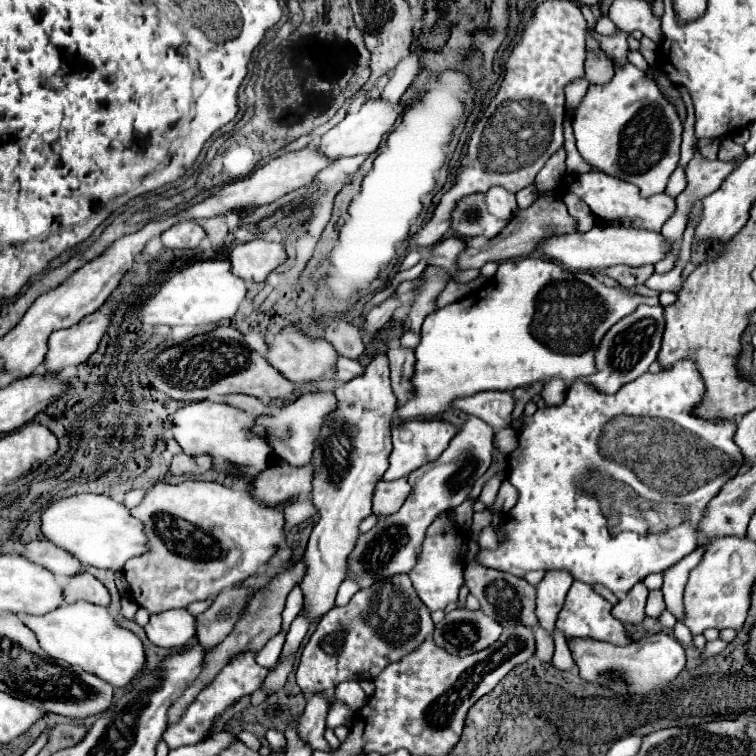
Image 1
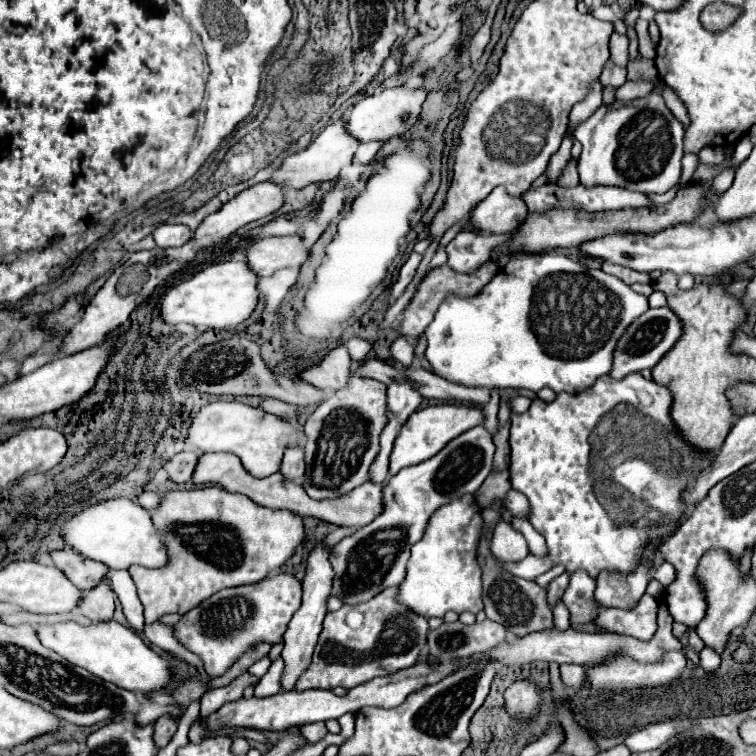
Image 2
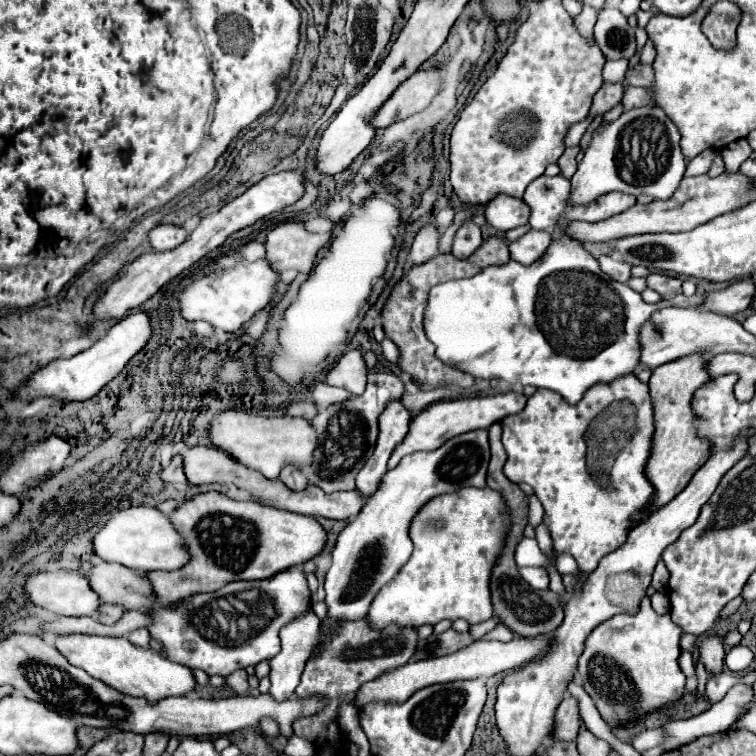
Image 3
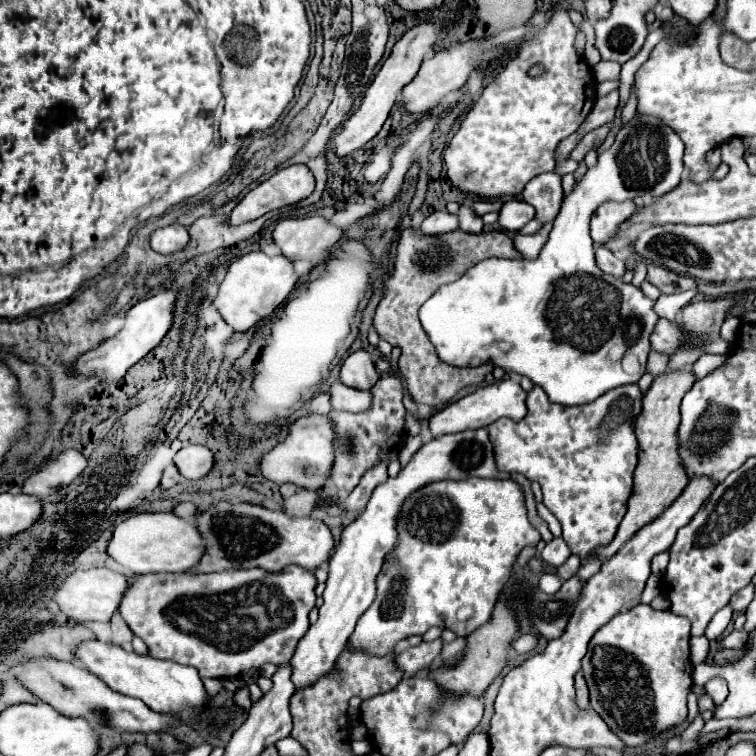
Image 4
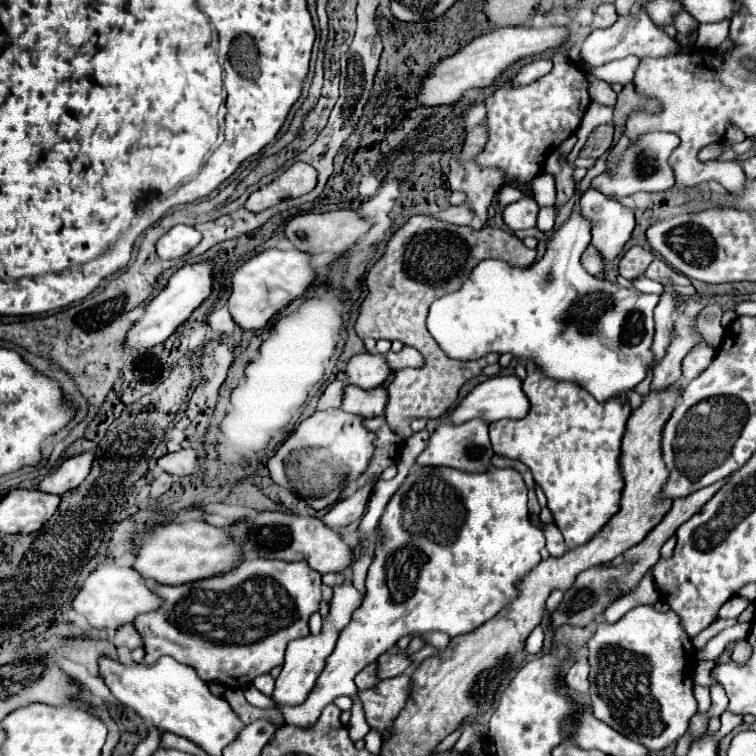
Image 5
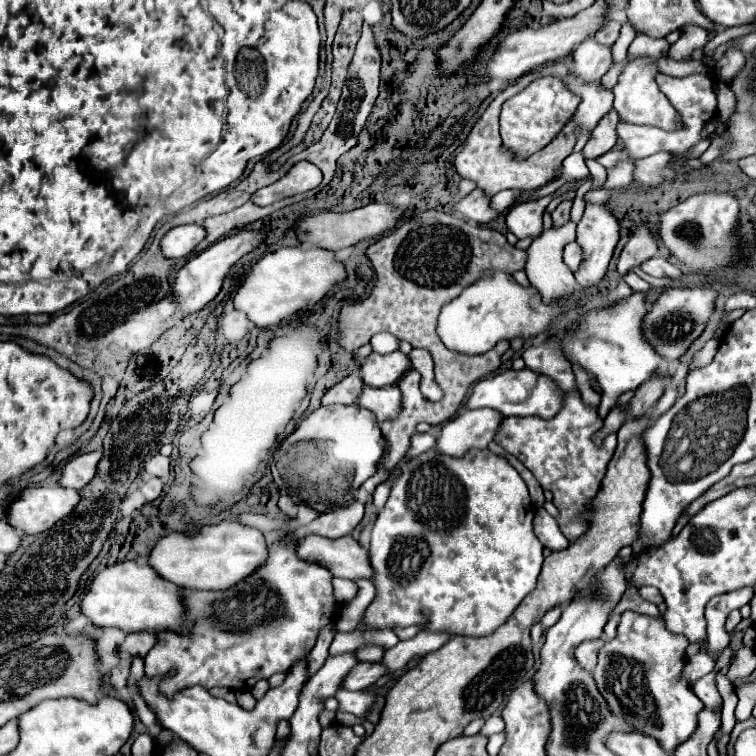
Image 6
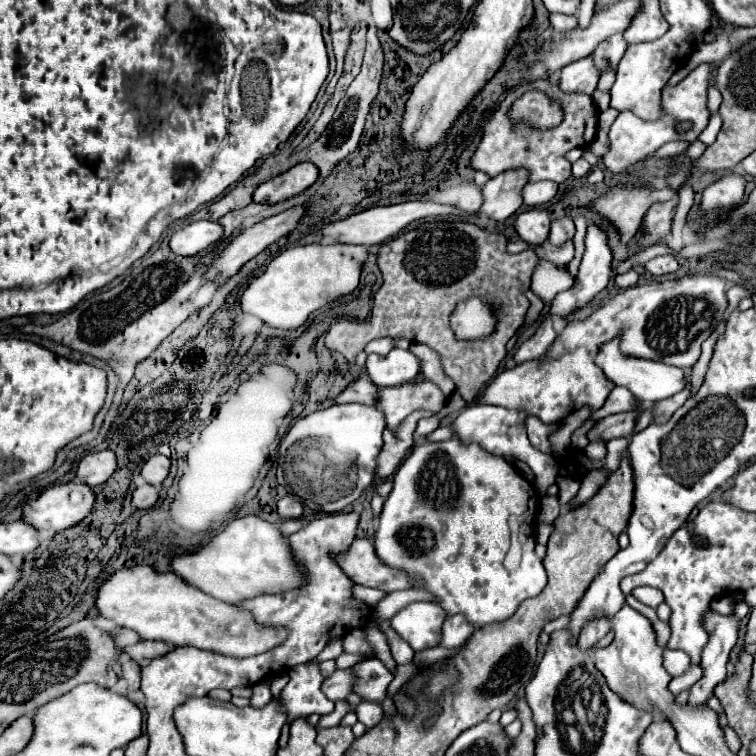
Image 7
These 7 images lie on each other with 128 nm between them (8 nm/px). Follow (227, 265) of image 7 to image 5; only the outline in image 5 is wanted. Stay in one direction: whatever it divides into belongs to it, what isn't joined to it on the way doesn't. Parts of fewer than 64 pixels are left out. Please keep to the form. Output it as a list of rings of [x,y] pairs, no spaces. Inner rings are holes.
[[[214,260],[186,264],[180,270],[176,270],[168,280],[168,286],[158,296],[152,298],[152,302],[146,306],[146,314],[128,332],[128,348],[156,346],[164,342],[170,334],[174,334],[174,330],[182,322],[186,322],[188,316],[212,294],[212,270],[214,270]]]

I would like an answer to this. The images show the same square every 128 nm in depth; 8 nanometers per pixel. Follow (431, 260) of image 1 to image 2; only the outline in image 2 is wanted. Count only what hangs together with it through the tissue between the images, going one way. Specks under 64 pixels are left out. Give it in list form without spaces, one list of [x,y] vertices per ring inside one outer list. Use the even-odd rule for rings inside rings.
[[[462,230],[456,238],[446,246],[448,266],[456,272],[474,272],[480,264],[490,260],[490,252],[494,246],[508,242],[511,233],[478,234],[472,230]]]

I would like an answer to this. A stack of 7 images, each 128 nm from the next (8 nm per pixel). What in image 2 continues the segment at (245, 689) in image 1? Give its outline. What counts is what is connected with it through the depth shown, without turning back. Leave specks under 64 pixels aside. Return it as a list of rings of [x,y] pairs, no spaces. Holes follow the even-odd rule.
[[[244,674],[244,676],[238,676],[236,680],[232,680],[232,684],[224,686],[224,688],[210,688],[210,690],[206,690],[204,696],[200,698],[200,702],[202,702],[200,714],[202,714],[202,716],[208,716],[208,714],[216,712],[222,704],[242,698],[242,690],[244,690],[246,686],[250,686],[250,684],[256,684],[256,682],[258,682],[256,676]]]

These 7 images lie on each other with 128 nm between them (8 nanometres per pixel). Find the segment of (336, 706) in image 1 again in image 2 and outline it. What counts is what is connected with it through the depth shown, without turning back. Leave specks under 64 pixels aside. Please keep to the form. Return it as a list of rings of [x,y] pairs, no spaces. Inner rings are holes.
[[[316,722],[299,727],[308,744],[320,741],[328,733],[325,722]]]

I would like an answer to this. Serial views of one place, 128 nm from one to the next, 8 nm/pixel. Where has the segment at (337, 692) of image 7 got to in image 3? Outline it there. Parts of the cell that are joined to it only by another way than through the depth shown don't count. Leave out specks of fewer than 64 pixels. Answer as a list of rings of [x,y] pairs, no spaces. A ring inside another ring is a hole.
[[[450,628],[442,634],[432,634],[430,638],[420,640],[414,656],[418,660],[426,660],[426,658],[432,658],[432,656],[446,656],[446,654],[452,654],[452,652],[456,652],[456,650],[460,650],[460,648],[472,644],[472,642],[474,642],[474,638],[468,632],[458,634]]]

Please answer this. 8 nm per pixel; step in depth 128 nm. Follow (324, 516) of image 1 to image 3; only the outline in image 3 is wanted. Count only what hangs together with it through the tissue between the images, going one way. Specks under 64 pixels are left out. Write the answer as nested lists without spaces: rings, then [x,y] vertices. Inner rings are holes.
[[[370,372],[368,386],[362,396],[354,396],[344,404],[332,404],[326,410],[320,410],[312,420],[318,430],[318,448],[314,452],[314,460],[308,468],[304,468],[304,476],[310,484],[320,486],[324,492],[336,490],[354,490],[356,474],[362,470],[366,460],[372,456],[376,438],[378,438],[378,418],[384,408],[402,398],[402,380],[392,372]],[[308,610],[302,618],[280,630],[282,650],[270,660],[270,696],[278,702],[294,696],[306,660],[318,640],[318,616]]]

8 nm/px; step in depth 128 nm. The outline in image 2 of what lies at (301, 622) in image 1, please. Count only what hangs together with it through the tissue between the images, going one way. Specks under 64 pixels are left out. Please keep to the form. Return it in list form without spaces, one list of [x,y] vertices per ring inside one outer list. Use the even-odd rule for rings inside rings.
[[[278,658],[278,660],[272,662],[270,670],[256,684],[254,694],[256,696],[270,696],[270,694],[280,692],[280,676],[282,676],[282,658]]]

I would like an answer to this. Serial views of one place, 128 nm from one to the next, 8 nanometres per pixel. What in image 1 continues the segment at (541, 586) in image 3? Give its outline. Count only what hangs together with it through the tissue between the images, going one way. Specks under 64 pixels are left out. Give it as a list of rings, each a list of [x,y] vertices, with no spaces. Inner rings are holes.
[[[680,360],[664,372],[658,372],[658,374],[646,372],[646,374],[638,376],[636,380],[624,384],[616,394],[604,394],[604,392],[596,390],[594,386],[590,386],[582,380],[576,380],[568,388],[566,400],[560,406],[538,408],[532,416],[522,416],[522,428],[518,432],[518,447],[508,456],[508,482],[518,490],[520,498],[518,498],[518,504],[506,514],[508,516],[508,520],[504,524],[506,542],[502,542],[496,550],[480,550],[480,554],[478,554],[480,564],[484,564],[486,568],[494,568],[494,570],[502,570],[502,572],[520,576],[520,578],[524,578],[532,570],[564,570],[564,572],[572,574],[574,580],[580,580],[586,584],[604,584],[614,594],[624,596],[636,582],[642,582],[648,574],[664,572],[666,568],[670,568],[672,564],[682,560],[686,554],[696,550],[696,524],[700,522],[700,516],[702,516],[708,500],[712,500],[712,496],[716,496],[716,492],[720,492],[722,484],[726,484],[732,476],[736,476],[742,468],[746,468],[744,458],[732,440],[734,432],[736,432],[736,428],[734,428],[736,424],[724,422],[724,420],[710,422],[710,420],[702,420],[702,418],[694,416],[694,406],[700,404],[702,396],[704,396],[704,384],[700,380],[696,364],[692,360]],[[610,420],[616,420],[616,422],[612,422],[612,426],[616,428],[616,436],[612,436],[612,440],[616,440],[616,446],[612,444],[612,454],[608,458],[608,454],[600,452],[598,438]],[[610,516],[632,516],[632,530],[618,532],[618,528],[610,528]]]

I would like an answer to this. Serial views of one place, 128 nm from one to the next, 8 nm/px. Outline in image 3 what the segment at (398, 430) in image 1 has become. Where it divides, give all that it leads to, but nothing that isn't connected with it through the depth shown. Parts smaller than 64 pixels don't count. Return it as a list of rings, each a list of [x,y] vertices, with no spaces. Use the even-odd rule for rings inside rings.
[[[506,392],[506,394],[495,394],[491,396],[478,396],[475,398],[459,398],[448,400],[448,402],[436,402],[422,410],[410,424],[410,432],[404,438],[404,442],[394,450],[390,456],[390,468],[396,468],[400,460],[408,454],[414,454],[418,450],[434,450],[440,448],[446,440],[464,434],[468,430],[478,430],[478,428],[490,428],[494,422],[500,422],[506,416],[522,412],[526,406],[526,396],[522,392]]]

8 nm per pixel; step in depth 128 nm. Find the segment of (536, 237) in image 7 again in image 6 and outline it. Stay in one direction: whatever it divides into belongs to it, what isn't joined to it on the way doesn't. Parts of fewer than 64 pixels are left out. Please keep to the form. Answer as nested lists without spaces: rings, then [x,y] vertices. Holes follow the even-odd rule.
[[[569,182],[560,187],[551,195],[538,198],[538,200],[528,200],[528,202],[518,202],[506,212],[506,226],[516,238],[536,238],[542,234],[542,214],[550,200],[563,195],[574,186],[574,182]],[[530,202],[540,202],[540,204],[530,204]]]

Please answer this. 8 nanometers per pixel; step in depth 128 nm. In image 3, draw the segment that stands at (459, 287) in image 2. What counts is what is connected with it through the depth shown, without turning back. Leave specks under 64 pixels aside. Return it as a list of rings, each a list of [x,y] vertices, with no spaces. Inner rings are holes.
[[[490,236],[488,240],[484,240],[484,244],[466,260],[456,260],[452,256],[452,252],[448,254],[436,254],[434,258],[430,258],[428,262],[424,264],[416,264],[408,270],[406,276],[400,278],[400,282],[392,288],[380,316],[382,316],[382,326],[384,326],[384,332],[386,336],[398,346],[400,350],[400,368],[404,366],[404,372],[410,374],[416,382],[420,382],[420,388],[422,390],[434,390],[438,386],[444,386],[444,384],[456,384],[460,388],[468,388],[474,384],[474,376],[462,372],[462,370],[456,370],[456,368],[450,368],[446,366],[444,362],[440,362],[436,356],[434,356],[434,348],[432,348],[432,342],[428,342],[426,334],[424,334],[424,328],[422,328],[422,312],[424,312],[424,304],[426,304],[426,294],[430,292],[432,286],[436,284],[442,284],[442,282],[448,282],[448,280],[456,280],[456,278],[468,278],[468,276],[474,276],[476,272],[480,272],[482,268],[486,266],[494,266],[494,264],[506,264],[510,260],[510,254],[508,254],[508,242],[504,238],[498,238],[498,236]]]

